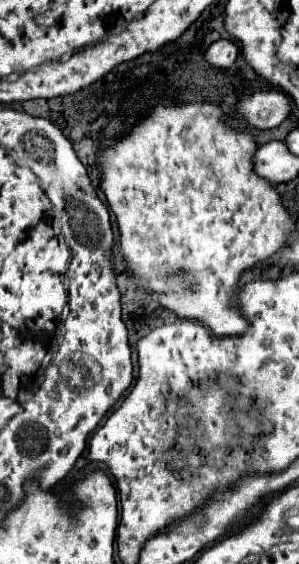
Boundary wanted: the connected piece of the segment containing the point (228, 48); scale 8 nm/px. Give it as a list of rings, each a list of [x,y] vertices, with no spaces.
[[[218,40],[208,48],[206,60],[218,68],[228,68],[234,64],[238,54],[240,54],[240,48],[232,40]]]

